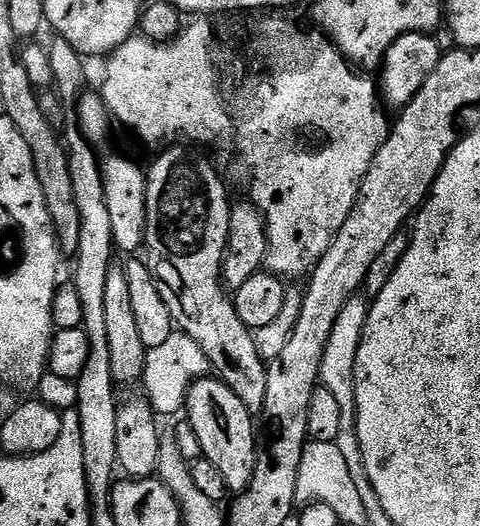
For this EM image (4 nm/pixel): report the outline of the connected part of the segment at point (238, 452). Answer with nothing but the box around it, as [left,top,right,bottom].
[184,376,258,496]

